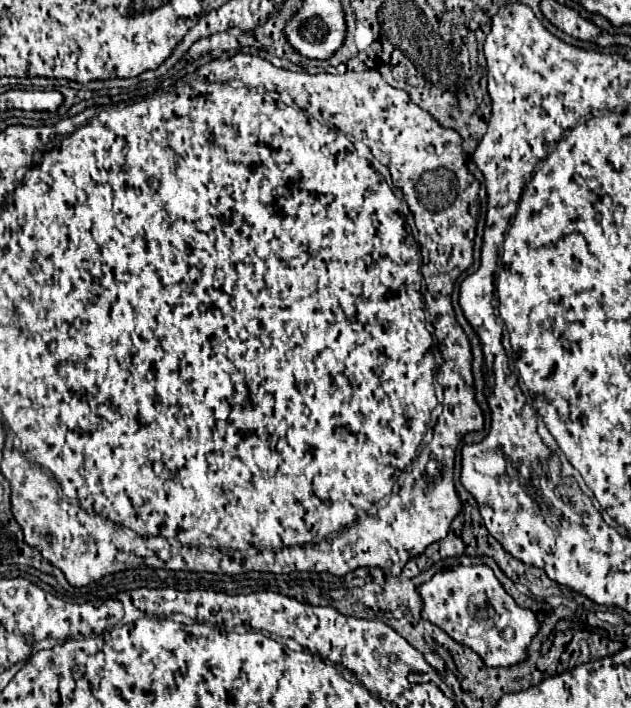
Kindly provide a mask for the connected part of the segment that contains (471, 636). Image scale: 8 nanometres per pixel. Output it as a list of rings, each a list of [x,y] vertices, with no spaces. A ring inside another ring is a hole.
[[[487,564],[437,572],[429,582],[419,586],[419,594],[423,598],[421,616],[447,632],[455,642],[469,646],[487,666],[515,666],[527,660],[527,646],[539,632],[539,620],[503,590]]]

